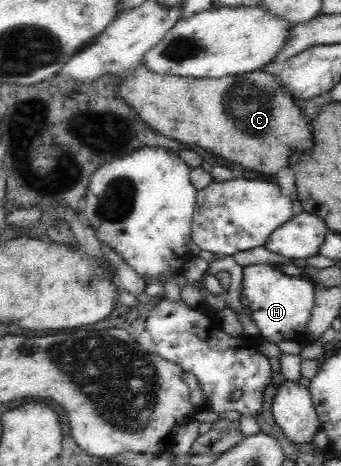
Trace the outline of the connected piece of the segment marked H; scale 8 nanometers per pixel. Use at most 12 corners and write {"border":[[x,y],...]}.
{"border":[[271,264],[243,271],[261,336],[309,342],[315,282]]}

